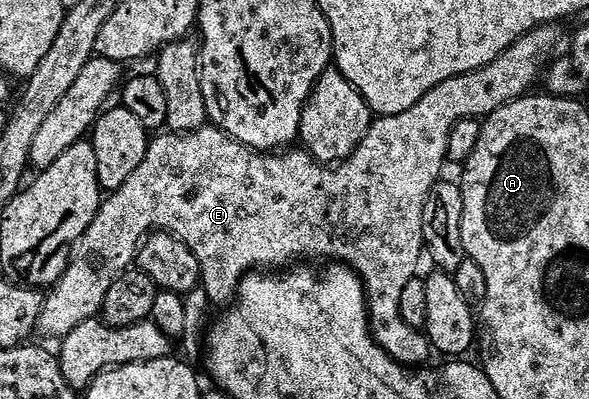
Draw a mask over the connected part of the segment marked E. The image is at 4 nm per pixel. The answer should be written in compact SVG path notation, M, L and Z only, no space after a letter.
M556 25L538 27L530 34L523 35L517 43L510 49L503 51L497 59L490 61L490 65L480 67L478 70L471 71L465 75L450 77L450 81L442 81L442 85L430 89L430 93L426 93L426 97L422 97L422 101L418 101L418 105L410 105L410 109L406 109L406 113L382 115L373 118L372 128L368 130L366 137L358 145L358 149L354 154L345 159L343 163L333 167L317 163L303 149L297 149L297 151L289 150L287 153L253 151L251 147L245 147L244 144L237 143L236 140L229 137L225 131L221 131L215 125L205 125L196 131L187 133L157 134L148 144L148 152L146 157L142 157L142 165L138 165L138 169L134 169L134 173L130 173L130 177L126 177L124 184L116 191L111 192L101 202L94 221L90 221L90 229L86 229L86 233L82 237L78 237L78 241L71 248L67 269L64 270L59 281L47 292L38 324L39 334L49 335L50 338L56 339L55 341L60 341L63 340L64 336L69 335L71 331L78 329L78 325L82 325L82 321L97 318L103 312L106 293L110 293L110 285L118 276L124 274L125 271L133 266L134 260L138 255L138 248L143 244L144 240L153 233L167 233L174 236L175 239L181 239L194 253L194 257L198 257L202 287L203 290L208 290L208 299L212 303L229 302L228 304L231 304L237 298L240 283L243 282L245 276L249 273L256 273L261 269L276 269L272 267L288 267L291 263L298 262L299 259L336 259L332 261L355 271L360 276L361 283L364 284L370 316L370 330L373 339L380 344L380 348L393 361L403 363L409 369L416 369L421 365L427 364L424 362L427 361L428 355L431 356L433 354L432 344L429 343L427 334L404 324L400 306L402 305L402 289L406 289L406 285L410 285L410 281L417 278L419 271L416 270L420 267L420 254L423 256L426 251L424 246L424 210L426 209L426 201L430 197L430 189L434 189L434 185L441 182L442 175L440 175L440 170L446 167L450 129L463 119L480 119L481 117L493 115L499 107L504 107L506 104L514 102L515 99L523 99L525 95L529 94L535 88L532 86L535 85L536 78L539 75L541 78L542 72L553 54L551 51L555 49L556 42L560 39L560 29Z

